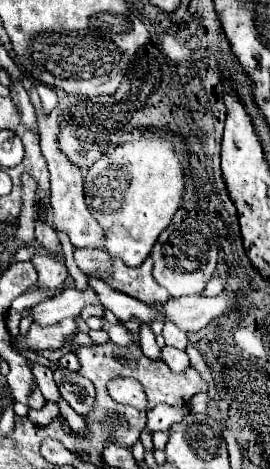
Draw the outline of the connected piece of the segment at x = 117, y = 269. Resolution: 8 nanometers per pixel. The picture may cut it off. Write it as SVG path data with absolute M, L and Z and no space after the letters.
M150 257L140 267L128 267L124 261L112 259L112 273L104 283L120 293L144 301L146 305L164 305L164 301L172 299L170 293L154 281Z

